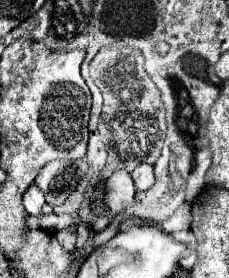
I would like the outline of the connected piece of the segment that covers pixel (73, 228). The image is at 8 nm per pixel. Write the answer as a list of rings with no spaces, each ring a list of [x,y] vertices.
[[[69,225],[67,229],[57,231],[55,237],[57,237],[59,243],[63,245],[63,249],[67,249],[67,251],[75,251],[75,233],[77,233],[77,225]]]

